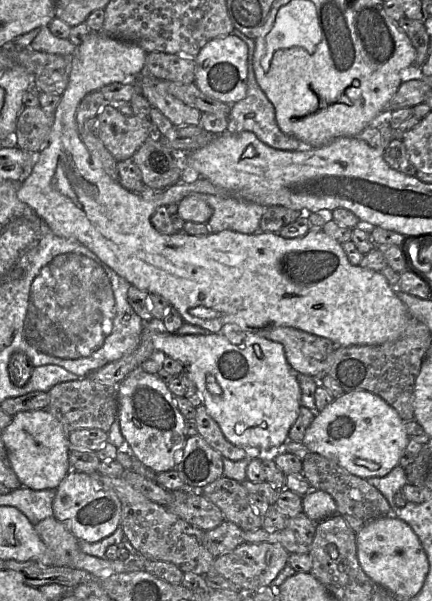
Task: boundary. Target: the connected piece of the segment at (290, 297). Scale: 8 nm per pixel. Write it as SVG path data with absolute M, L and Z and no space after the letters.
M91 31L82 43L76 47L75 52L71 56L71 70L68 85L60 96L60 102L55 110L54 123L51 128L49 142L37 155L36 163L33 166L30 175L21 183L17 191L18 199L32 208L55 235L75 240L83 244L101 261L114 270L118 275L125 278L134 287L141 291L145 291L148 294L157 294L166 299L171 307L179 312L185 323L199 326L208 330L210 333L218 333L226 324L236 324L241 330L251 333L263 333L264 331L269 331L277 327L291 327L319 337L327 338L339 347L353 345L381 345L398 340L407 329L411 315L406 306L398 298L395 287L390 286L386 278L380 272L375 272L362 266L352 265L349 262L342 245L327 235L323 230L310 230L303 237L293 239L283 238L278 233L257 232L255 234L242 234L229 230L219 233L209 233L205 236L188 235L185 232L177 232L173 235L161 234L151 224L151 216L158 207L178 204L178 202L183 198L196 193L211 194L219 197L237 196L228 190L215 186L207 179L199 178L194 183L190 184L178 182L160 193L155 193L153 197L143 197L138 193L133 193L123 188L119 182L113 181L103 168L101 168L99 162L88 151L79 135L76 122L78 106L86 95L96 92L106 85L133 81L146 73L145 62L147 54L148 53L143 48L133 42L113 38L101 32L94 31Z

